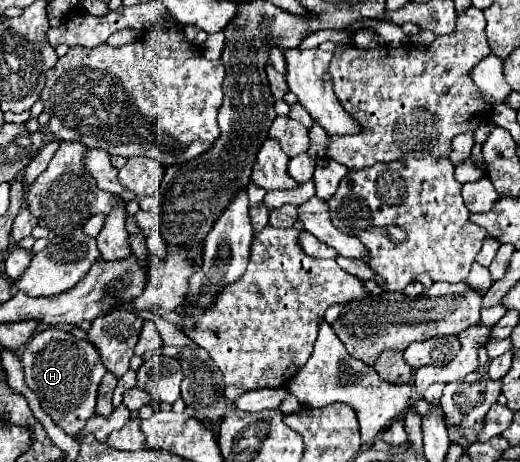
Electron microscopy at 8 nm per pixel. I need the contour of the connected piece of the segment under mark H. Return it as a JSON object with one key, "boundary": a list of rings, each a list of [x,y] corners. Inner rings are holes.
{"boundary":[[[47,328],[29,338],[21,350],[23,374],[27,386],[37,394],[43,410],[53,418],[53,422],[63,428],[69,436],[77,436],[85,426],[87,418],[95,412],[97,386],[107,372],[99,360],[93,344],[79,340],[69,332]]]}

